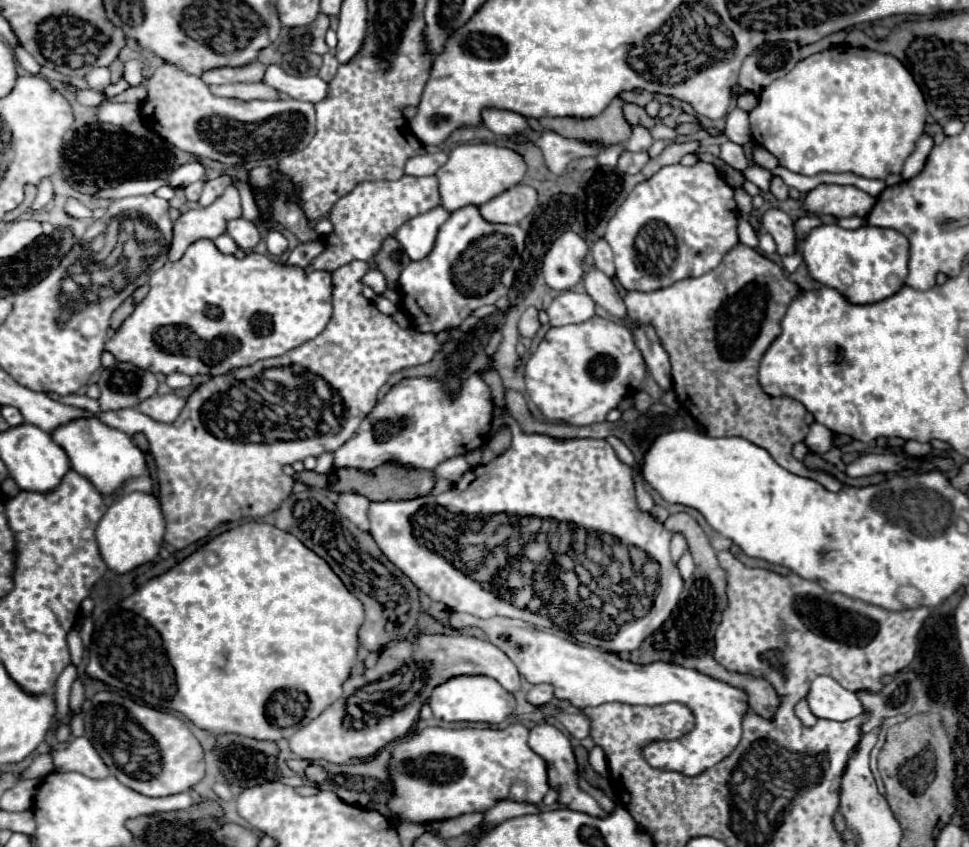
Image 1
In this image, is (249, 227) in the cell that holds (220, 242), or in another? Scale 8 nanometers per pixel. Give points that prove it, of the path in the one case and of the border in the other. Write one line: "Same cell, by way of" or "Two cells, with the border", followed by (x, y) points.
Two cells, with the border (226, 232), (227, 235), (230, 235), (233, 238), (233, 241), (235, 241), (235, 243), (237, 243), (237, 245), (240, 247), (240, 251)

